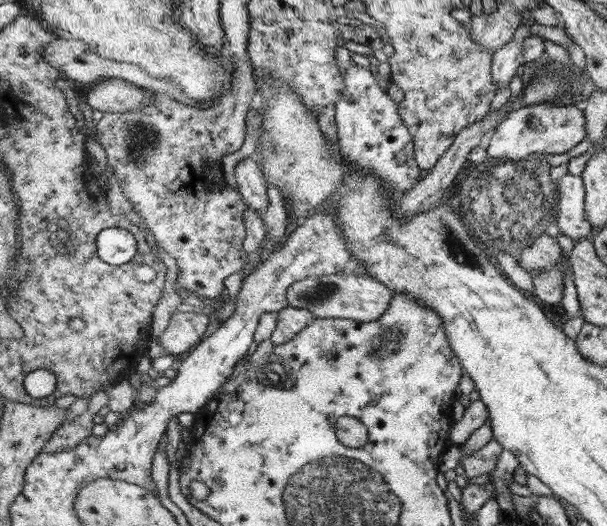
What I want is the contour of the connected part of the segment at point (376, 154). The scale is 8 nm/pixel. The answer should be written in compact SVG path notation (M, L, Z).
M339 46L337 60L346 80L344 95L335 107L335 122L337 123L338 144L345 153L346 160L354 164L360 172L370 172L385 180L388 192L409 191L423 176L423 170L417 168L413 160L413 143L410 130L397 114L397 104L383 92L377 84L375 75L369 70L351 64L351 52Z

